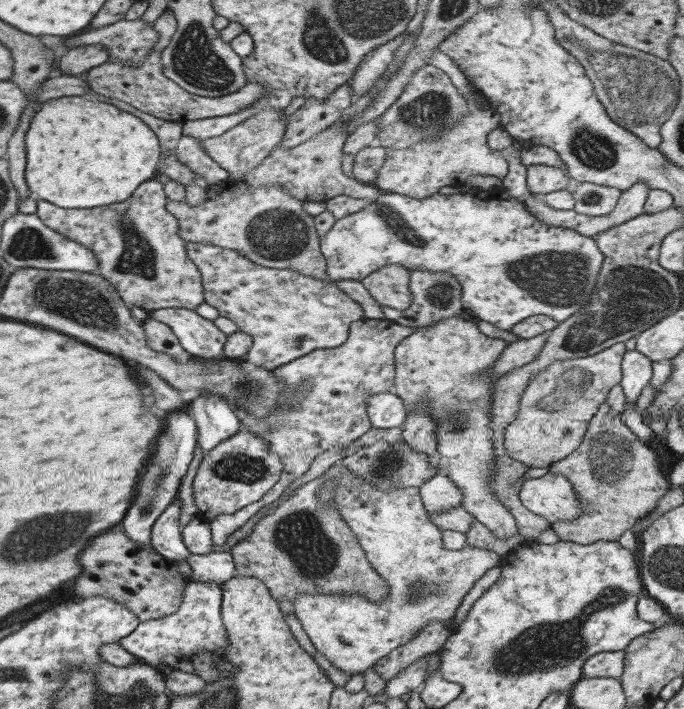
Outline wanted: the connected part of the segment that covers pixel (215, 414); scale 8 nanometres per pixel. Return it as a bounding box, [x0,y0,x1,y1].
[190,394,242,458]

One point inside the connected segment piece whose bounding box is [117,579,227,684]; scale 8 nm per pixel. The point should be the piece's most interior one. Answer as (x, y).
(191, 640)

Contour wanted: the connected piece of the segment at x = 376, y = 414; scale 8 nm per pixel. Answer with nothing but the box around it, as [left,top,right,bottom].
[365,392,407,428]

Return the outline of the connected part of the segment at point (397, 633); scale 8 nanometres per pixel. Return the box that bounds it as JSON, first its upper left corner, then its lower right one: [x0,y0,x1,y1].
[293,466,500,673]

